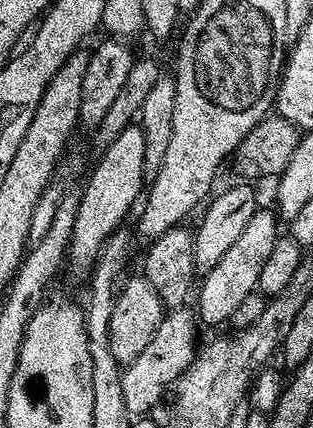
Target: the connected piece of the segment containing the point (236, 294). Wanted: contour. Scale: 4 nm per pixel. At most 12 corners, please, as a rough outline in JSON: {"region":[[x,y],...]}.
{"region":[[259,210],[195,292],[202,325],[258,291],[278,217]]}

